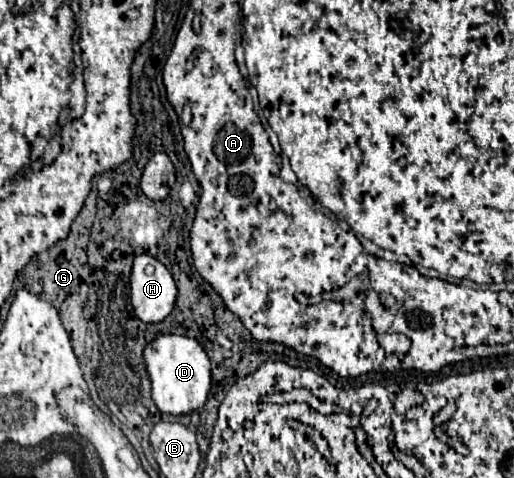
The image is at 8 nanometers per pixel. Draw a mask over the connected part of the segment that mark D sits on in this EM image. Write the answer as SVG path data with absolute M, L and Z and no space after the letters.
M161 333L153 339L153 343L145 347L143 359L153 385L153 401L161 413L185 415L205 405L211 389L211 365L197 339L175 333Z

